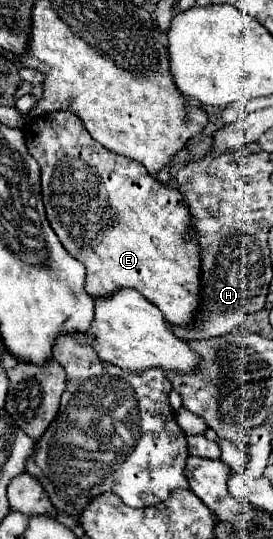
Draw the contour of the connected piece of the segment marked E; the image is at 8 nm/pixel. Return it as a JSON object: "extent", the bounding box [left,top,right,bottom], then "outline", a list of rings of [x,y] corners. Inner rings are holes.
{"extent":[24,112,200,324],"outline":[[[50,112],[34,118],[24,126],[30,156],[42,170],[42,200],[48,222],[70,256],[86,266],[86,292],[94,298],[110,296],[118,288],[134,288],[148,302],[156,304],[164,318],[174,324],[190,324],[194,308],[198,308],[200,286],[200,248],[198,238],[190,234],[190,212],[184,196],[160,184],[142,164],[118,156],[98,144],[82,120],[72,112]]]}

